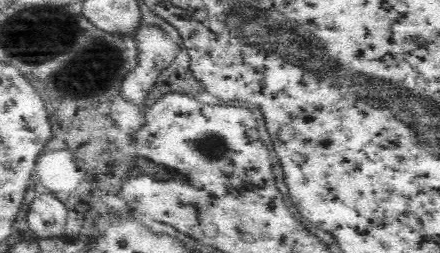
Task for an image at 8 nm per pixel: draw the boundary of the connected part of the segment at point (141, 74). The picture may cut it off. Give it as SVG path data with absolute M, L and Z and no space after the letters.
M142 23L134 36L139 51L138 65L122 81L119 95L130 104L145 107L158 73L174 61L178 45L154 25Z

